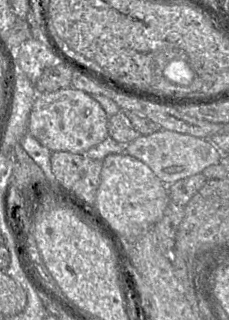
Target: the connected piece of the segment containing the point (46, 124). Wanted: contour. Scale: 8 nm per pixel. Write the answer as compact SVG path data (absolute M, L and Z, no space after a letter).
M69 87L37 93L28 119L28 132L51 152L85 154L108 137L108 118L92 96Z

